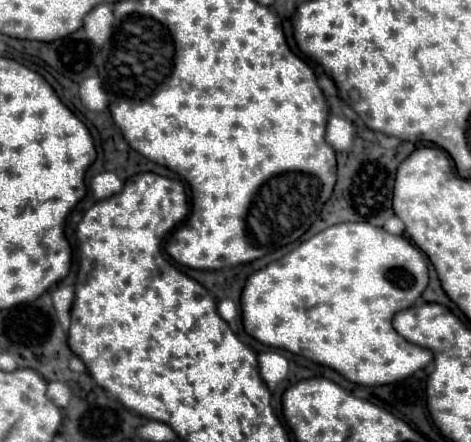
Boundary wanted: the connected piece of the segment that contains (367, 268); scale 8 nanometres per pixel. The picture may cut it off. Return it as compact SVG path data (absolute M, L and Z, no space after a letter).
M369 223L333 225L297 249L253 273L241 293L243 327L249 335L269 347L287 349L319 365L339 371L357 385L387 385L411 377L423 369L433 353L425 347L405 341L393 329L393 315L415 303L429 283L429 269L423 253L401 235L391 235Z

